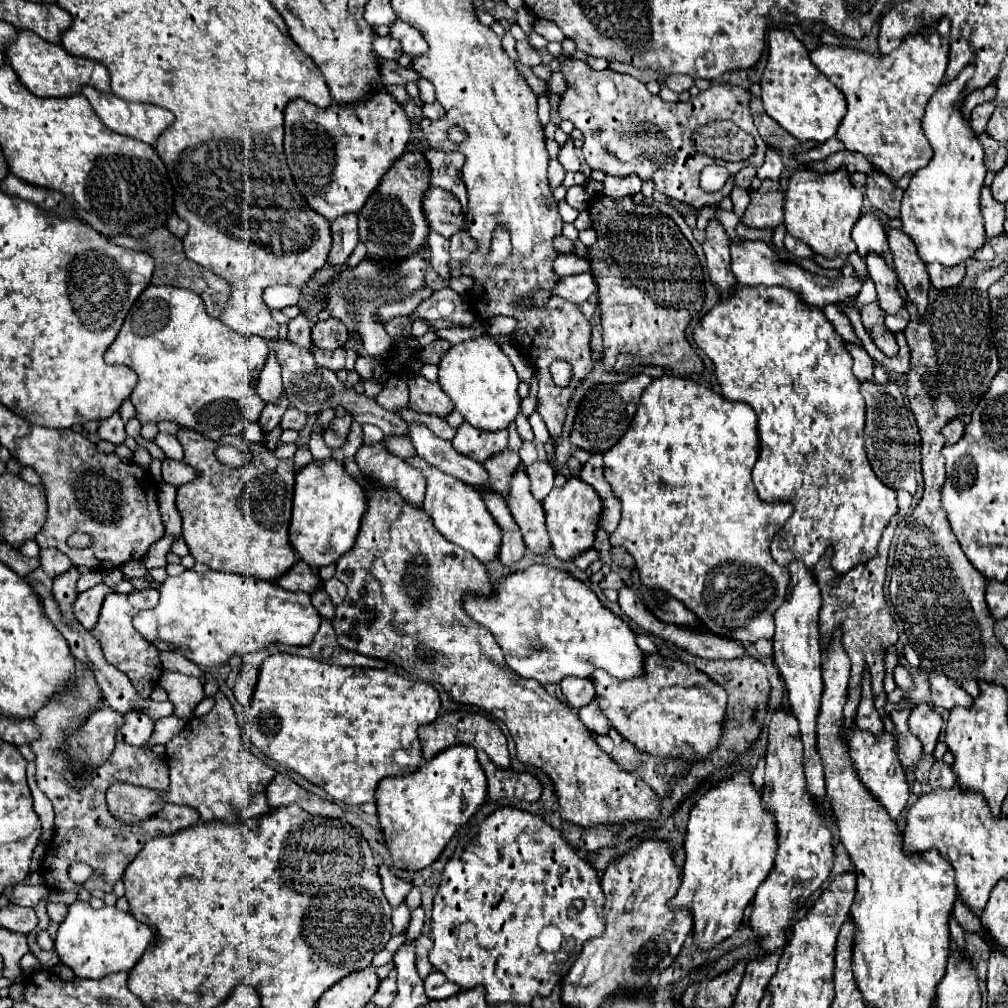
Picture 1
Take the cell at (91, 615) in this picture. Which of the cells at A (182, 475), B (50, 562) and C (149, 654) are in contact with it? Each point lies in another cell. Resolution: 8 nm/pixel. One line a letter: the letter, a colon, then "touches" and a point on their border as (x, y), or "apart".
A: apart
B: apart
C: touches (99, 610)

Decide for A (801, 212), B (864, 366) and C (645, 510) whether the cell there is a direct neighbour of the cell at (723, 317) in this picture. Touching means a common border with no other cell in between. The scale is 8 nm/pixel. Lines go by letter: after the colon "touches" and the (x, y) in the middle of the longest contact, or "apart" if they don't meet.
A: apart
B: touches (852, 362)
C: touches (751, 478)

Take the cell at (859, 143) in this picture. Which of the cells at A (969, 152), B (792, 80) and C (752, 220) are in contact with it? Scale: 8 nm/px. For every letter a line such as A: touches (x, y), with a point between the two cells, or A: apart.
A: touches (925, 134)
B: touches (835, 87)
C: apart

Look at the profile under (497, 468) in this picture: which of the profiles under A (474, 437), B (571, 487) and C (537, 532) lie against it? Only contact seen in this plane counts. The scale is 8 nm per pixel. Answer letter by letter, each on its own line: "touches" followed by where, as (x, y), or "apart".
A: touches (495, 456)
B: apart
C: touches (511, 480)

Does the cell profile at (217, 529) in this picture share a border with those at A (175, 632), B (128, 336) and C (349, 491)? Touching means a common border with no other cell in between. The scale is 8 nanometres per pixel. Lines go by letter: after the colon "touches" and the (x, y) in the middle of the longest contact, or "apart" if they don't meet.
A: touches (241, 575)
B: touches (196, 432)
C: touches (290, 515)

